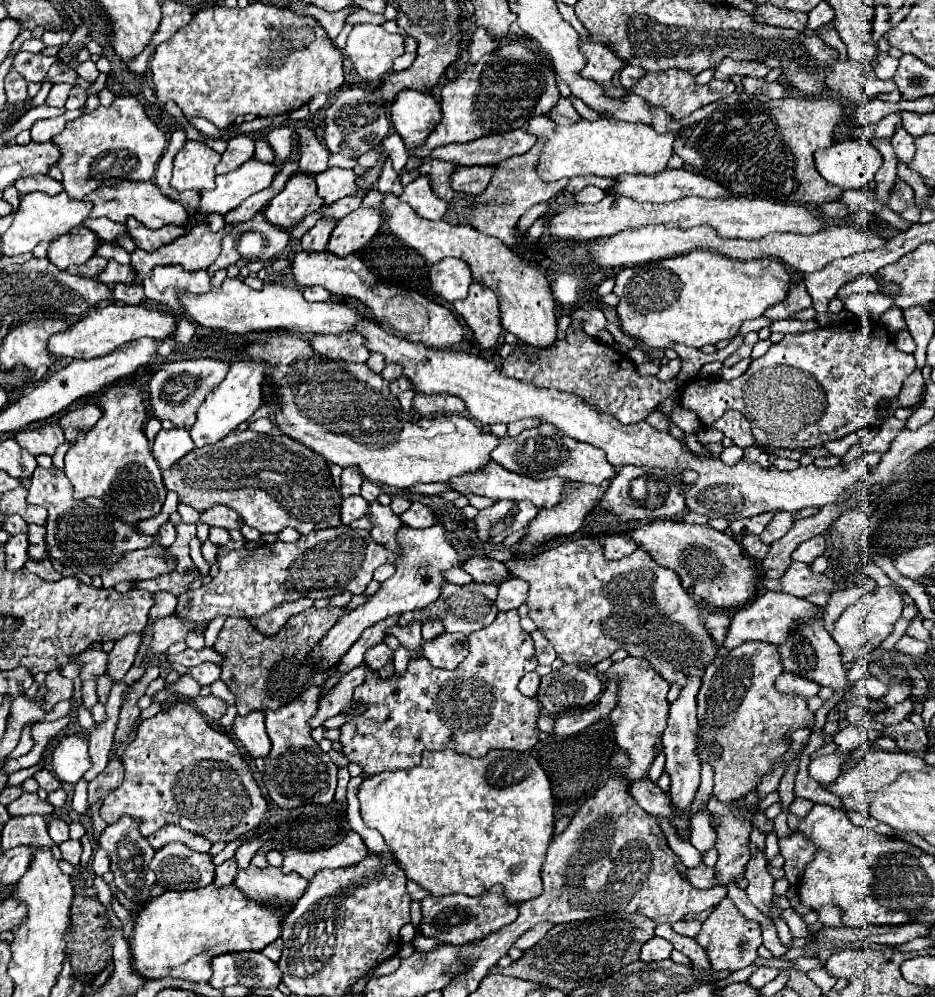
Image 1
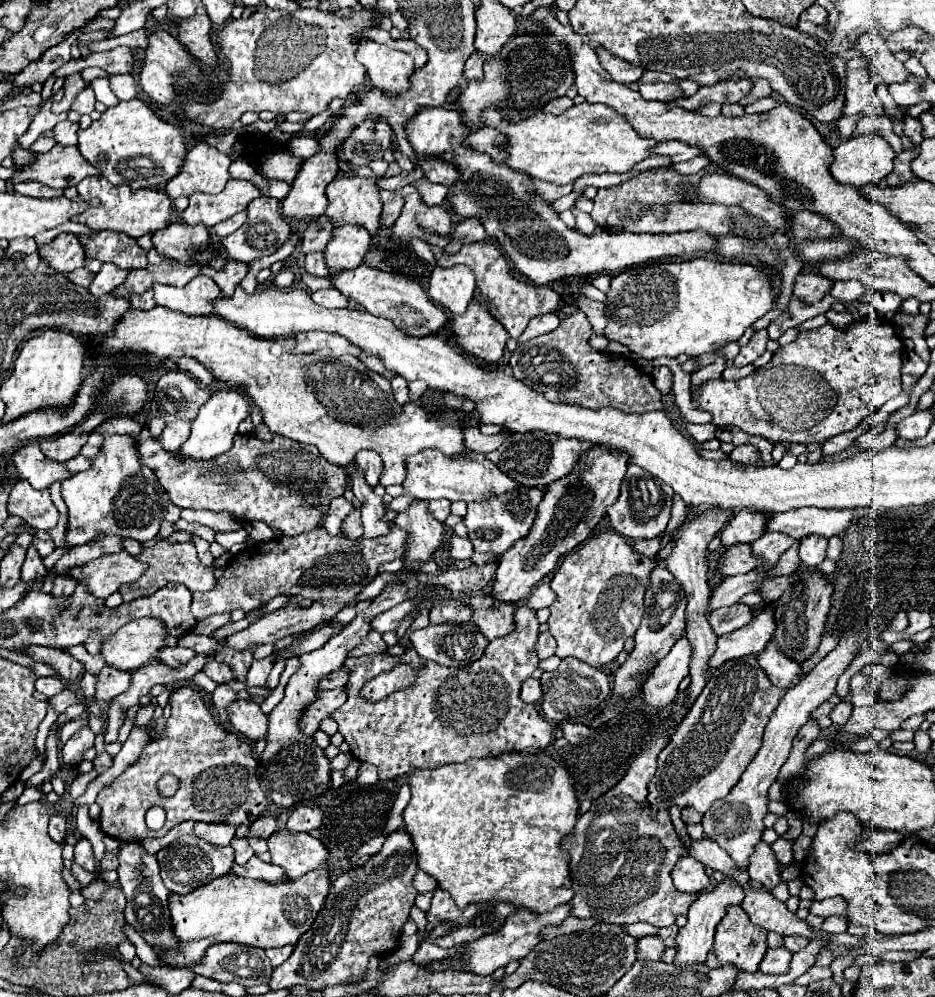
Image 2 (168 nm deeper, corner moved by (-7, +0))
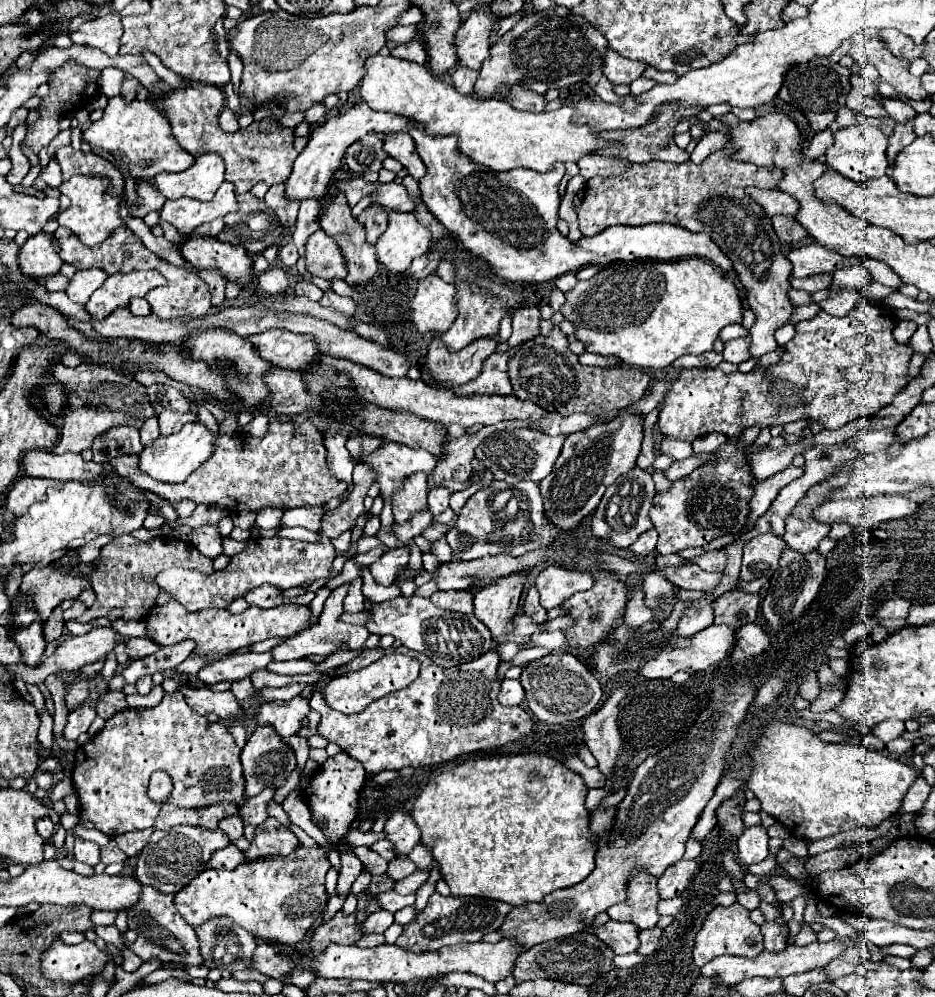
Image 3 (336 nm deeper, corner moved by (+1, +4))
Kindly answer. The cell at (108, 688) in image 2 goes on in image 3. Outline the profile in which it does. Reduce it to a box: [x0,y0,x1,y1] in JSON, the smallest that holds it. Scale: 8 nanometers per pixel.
[65,680,91,710]

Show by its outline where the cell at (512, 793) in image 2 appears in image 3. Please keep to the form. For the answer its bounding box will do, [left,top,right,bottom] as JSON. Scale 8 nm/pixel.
[411,754,595,906]

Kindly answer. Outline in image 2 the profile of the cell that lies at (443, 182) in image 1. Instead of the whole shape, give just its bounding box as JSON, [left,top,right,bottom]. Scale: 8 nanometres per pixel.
[413,178,449,206]

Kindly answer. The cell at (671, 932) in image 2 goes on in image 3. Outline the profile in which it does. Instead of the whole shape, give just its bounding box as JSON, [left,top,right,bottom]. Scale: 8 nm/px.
[639,928,663,956]

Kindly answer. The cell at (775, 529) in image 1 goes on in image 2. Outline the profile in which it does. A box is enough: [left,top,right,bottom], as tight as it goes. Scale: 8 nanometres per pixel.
[751,532,793,572]

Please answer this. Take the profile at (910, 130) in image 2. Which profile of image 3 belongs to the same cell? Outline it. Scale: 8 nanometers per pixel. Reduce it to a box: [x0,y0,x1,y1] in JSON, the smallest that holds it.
[883,98,917,124]

